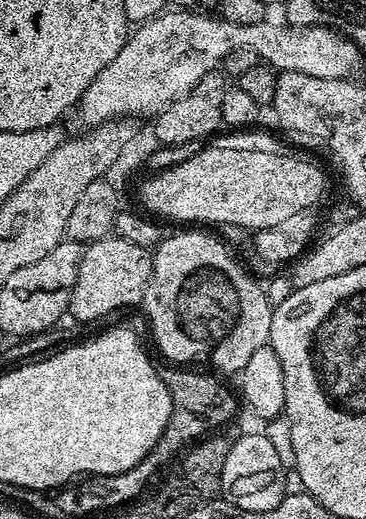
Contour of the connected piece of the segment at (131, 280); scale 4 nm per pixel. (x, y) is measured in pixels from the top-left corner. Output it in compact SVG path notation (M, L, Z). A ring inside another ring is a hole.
M108 237L84 246L77 281L71 294L70 314L79 319L99 319L110 311L142 304L143 294L151 280L152 252L124 239Z

